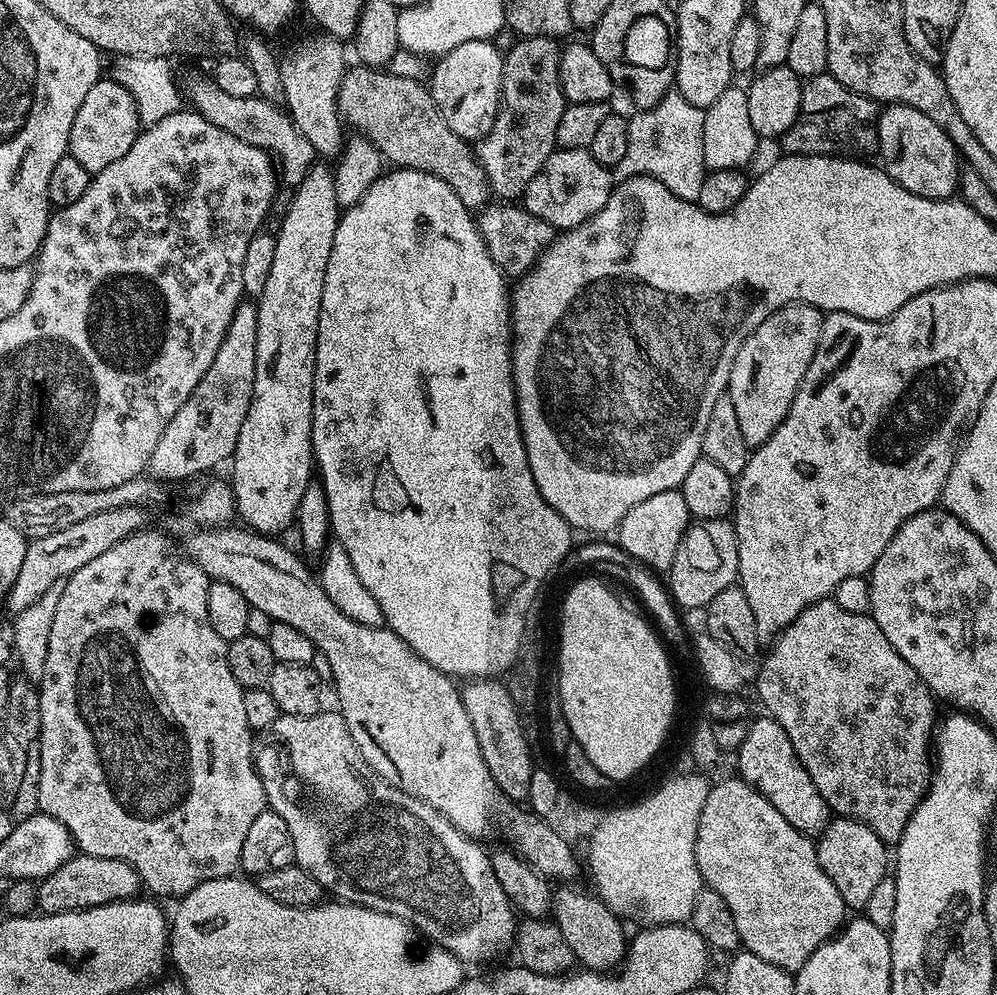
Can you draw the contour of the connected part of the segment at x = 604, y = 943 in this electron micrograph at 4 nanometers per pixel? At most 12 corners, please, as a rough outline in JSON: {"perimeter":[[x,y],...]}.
{"perimeter":[[557,887],[554,923],[585,969],[626,951],[616,912],[596,894]]}

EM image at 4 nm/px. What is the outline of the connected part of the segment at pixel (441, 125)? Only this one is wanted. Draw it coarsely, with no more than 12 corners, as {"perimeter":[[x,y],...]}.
{"perimeter":[[349,67],[341,117],[389,165],[434,174],[470,210],[489,203],[469,141],[429,85]]}

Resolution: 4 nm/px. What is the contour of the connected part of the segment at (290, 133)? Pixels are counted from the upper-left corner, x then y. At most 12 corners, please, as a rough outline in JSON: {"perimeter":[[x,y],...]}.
{"perimeter":[[209,77],[186,96],[208,122],[270,153],[294,190],[315,148],[279,105]]}

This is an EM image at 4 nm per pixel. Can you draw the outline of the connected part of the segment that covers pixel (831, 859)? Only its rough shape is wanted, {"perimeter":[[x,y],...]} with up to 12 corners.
{"perimeter":[[841,816],[815,841],[845,909],[863,910],[890,848]]}

